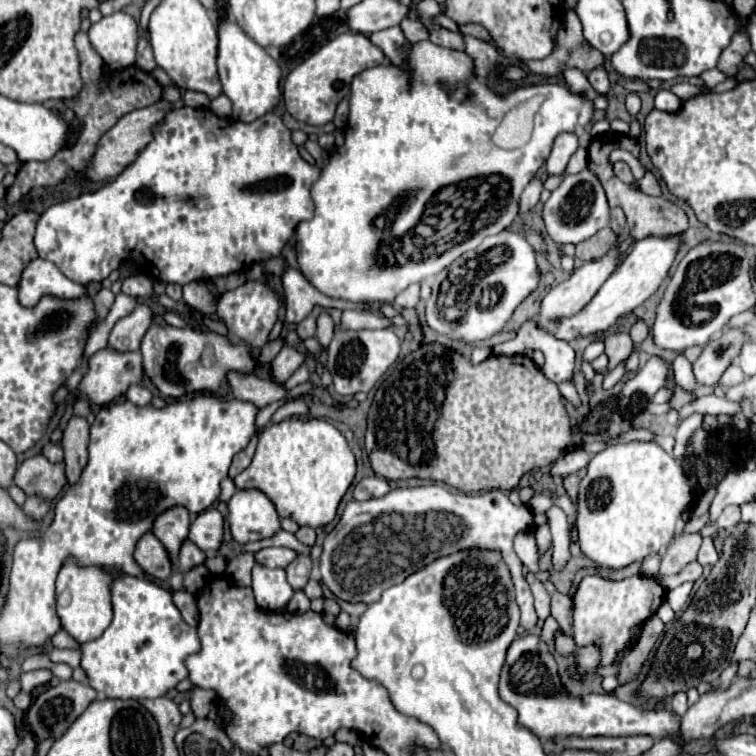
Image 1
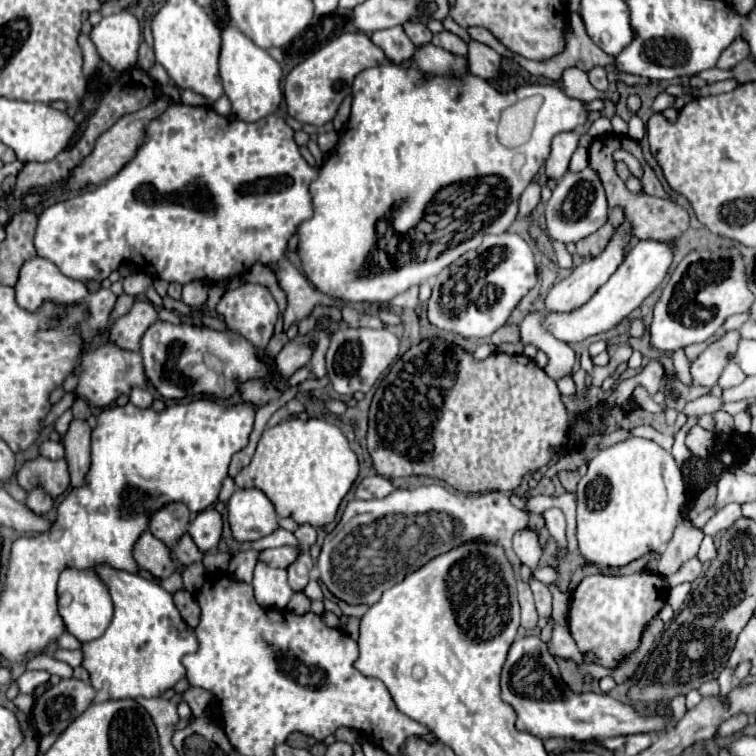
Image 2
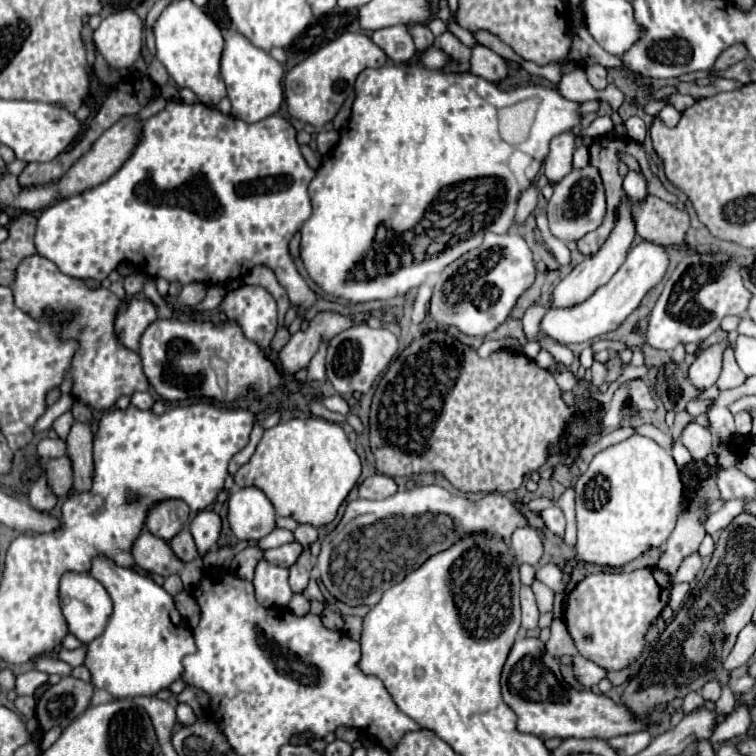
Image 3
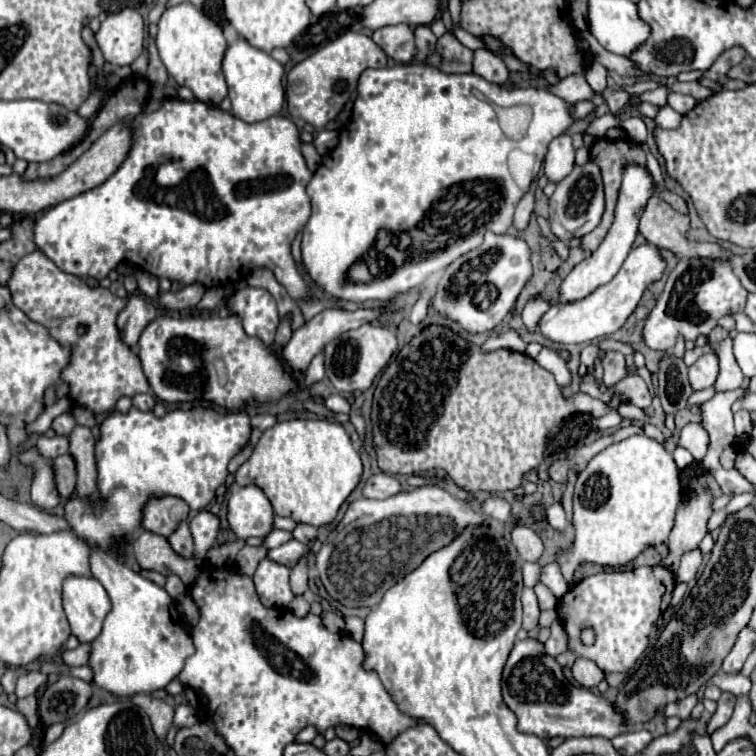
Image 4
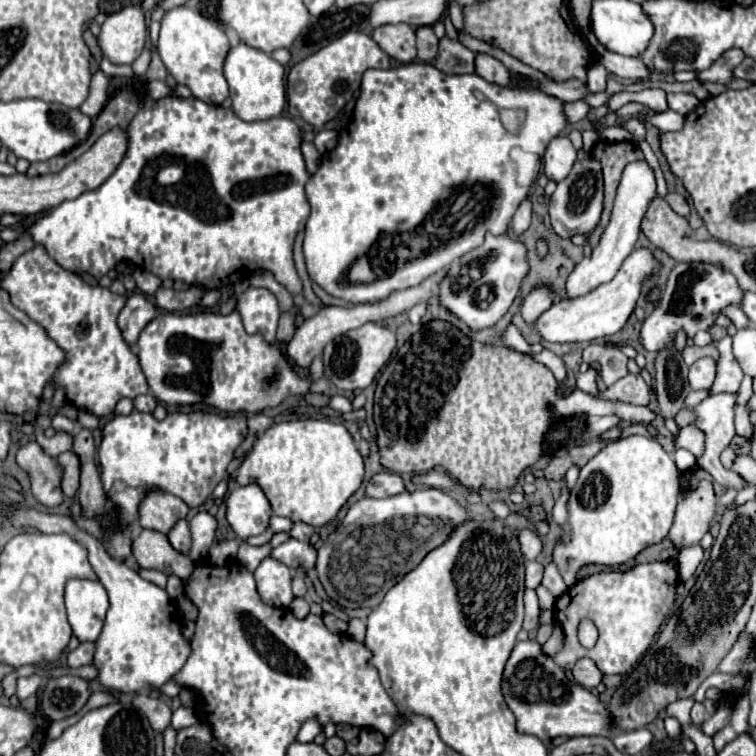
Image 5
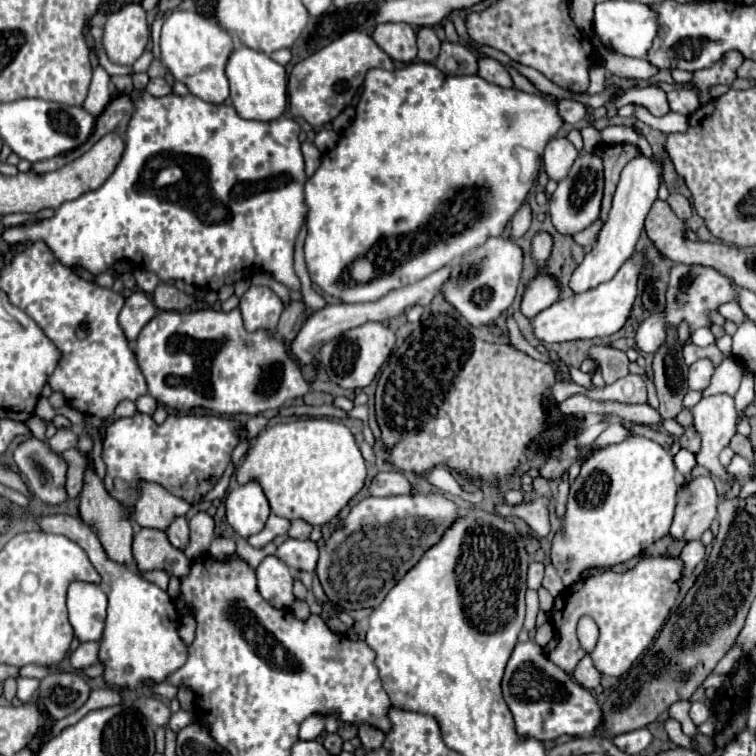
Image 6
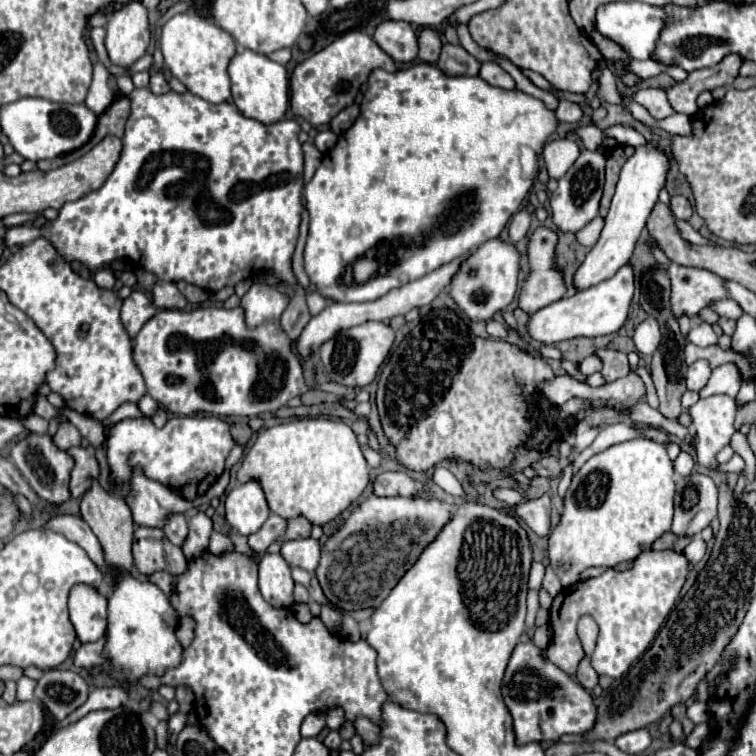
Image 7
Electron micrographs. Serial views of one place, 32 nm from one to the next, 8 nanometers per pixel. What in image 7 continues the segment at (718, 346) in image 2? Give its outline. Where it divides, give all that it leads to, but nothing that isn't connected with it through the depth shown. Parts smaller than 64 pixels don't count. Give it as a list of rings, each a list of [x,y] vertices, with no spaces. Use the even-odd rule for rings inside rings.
[[[698,360],[698,362],[690,364],[688,366],[688,376],[686,376],[688,390],[694,390],[694,392],[702,390],[706,386],[708,378],[710,378],[710,372],[712,370],[710,370],[710,366],[708,366],[706,360]]]

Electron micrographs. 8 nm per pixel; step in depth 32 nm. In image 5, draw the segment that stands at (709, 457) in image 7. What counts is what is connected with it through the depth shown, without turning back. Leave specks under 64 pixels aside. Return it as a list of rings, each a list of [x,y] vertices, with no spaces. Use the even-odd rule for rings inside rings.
[[[714,394],[714,396],[708,396],[706,400],[702,400],[696,408],[694,408],[694,414],[696,414],[696,426],[704,432],[706,436],[706,442],[704,442],[704,454],[698,458],[698,466],[702,466],[704,470],[708,470],[712,474],[712,478],[720,484],[724,484],[726,488],[736,488],[736,490],[742,490],[744,488],[744,480],[726,470],[718,456],[720,452],[730,444],[730,440],[736,436],[736,430],[734,430],[734,400],[736,400],[736,394]]]

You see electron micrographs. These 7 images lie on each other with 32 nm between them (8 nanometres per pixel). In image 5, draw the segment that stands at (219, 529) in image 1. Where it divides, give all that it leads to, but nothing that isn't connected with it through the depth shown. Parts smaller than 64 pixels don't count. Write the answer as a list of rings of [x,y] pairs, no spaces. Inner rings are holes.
[[[198,512],[190,520],[190,534],[192,534],[192,548],[188,550],[188,558],[194,562],[202,562],[208,556],[208,548],[216,538],[216,518],[208,512]]]

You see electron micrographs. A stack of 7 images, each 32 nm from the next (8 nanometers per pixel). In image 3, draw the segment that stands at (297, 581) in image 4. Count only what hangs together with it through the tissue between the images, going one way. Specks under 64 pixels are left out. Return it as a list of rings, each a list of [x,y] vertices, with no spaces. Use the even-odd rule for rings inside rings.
[[[306,550],[298,562],[290,568],[290,588],[296,594],[302,594],[308,586],[308,578],[310,578],[310,570],[312,570],[312,558],[310,552]]]

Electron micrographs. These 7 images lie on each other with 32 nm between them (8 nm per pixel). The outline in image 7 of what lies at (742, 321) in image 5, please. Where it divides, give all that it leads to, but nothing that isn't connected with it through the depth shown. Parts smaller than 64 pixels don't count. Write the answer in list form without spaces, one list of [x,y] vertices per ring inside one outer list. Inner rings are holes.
[[[730,298],[716,300],[716,304],[710,304],[710,308],[716,310],[720,316],[726,316],[726,318],[732,318],[732,320],[736,320],[742,314],[742,308],[734,300],[730,300]]]

